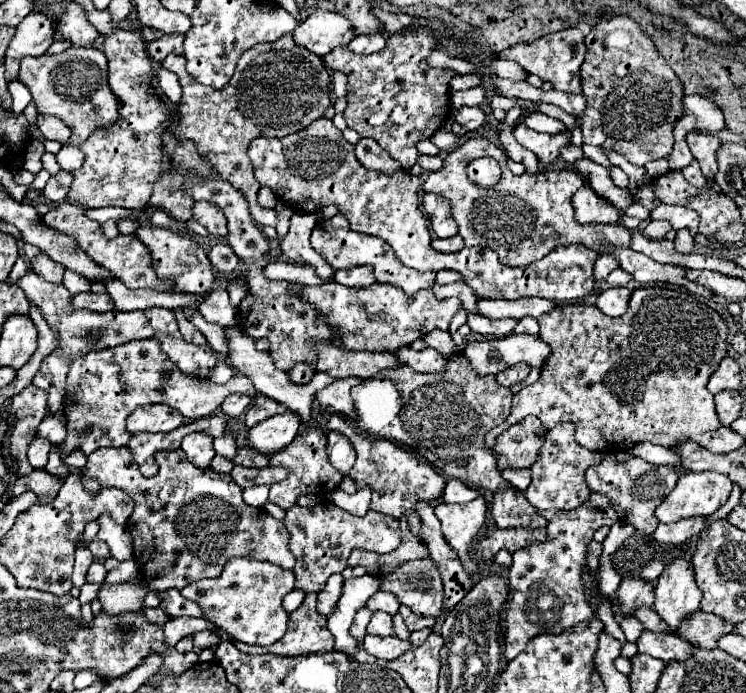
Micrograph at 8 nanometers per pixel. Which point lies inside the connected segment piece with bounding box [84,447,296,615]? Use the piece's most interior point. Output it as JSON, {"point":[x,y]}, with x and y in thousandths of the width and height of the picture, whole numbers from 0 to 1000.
{"point":[252,753]}

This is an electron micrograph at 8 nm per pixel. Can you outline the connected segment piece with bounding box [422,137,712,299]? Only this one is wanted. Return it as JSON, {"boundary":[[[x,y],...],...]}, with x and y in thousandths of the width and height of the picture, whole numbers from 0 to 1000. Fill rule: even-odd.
{"boundary":[[[627,201],[609,218],[603,218],[595,227],[595,241],[590,247],[582,247],[574,253],[566,273],[571,278],[587,278],[603,290],[606,313],[611,316],[617,328],[617,339],[625,354],[649,354],[668,365],[670,377],[684,385],[708,385],[710,380],[732,371],[743,356],[748,354],[786,354],[788,359],[796,359],[802,365],[818,365],[831,377],[831,385],[850,397],[855,408],[903,408],[914,411],[928,423],[936,423],[946,431],[954,429],[952,417],[944,411],[936,411],[920,400],[920,388],[909,382],[887,382],[874,377],[871,371],[853,365],[842,359],[845,351],[845,333],[834,328],[831,322],[823,325],[807,325],[807,322],[788,322],[780,325],[769,313],[767,299],[767,281],[780,267],[780,255],[764,244],[740,247],[732,244],[721,253],[702,250],[702,253],[686,253],[678,238],[678,221],[665,212],[662,206],[651,201]],[[641,227],[662,227],[668,238],[673,241],[673,255],[660,273],[646,273],[643,267],[635,267],[622,247],[622,238]]]}

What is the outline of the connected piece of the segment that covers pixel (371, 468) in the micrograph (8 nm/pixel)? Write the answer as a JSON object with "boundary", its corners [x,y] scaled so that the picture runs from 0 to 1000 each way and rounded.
{"boundary":[[[445,599],[442,608],[440,608],[440,619],[464,628],[469,633],[469,639],[475,642],[480,659],[477,659],[477,668],[469,677],[466,685],[477,694],[480,706],[485,706],[485,703],[499,706],[496,734],[517,740],[517,743],[525,743],[531,749],[544,746],[547,758],[550,758],[550,766],[558,775],[563,775],[563,781],[566,781],[566,769],[563,769],[566,749],[560,746],[558,729],[563,723],[568,723],[568,726],[590,726],[598,691],[590,683],[584,683],[576,671],[571,671],[560,659],[555,659],[547,651],[542,651],[536,642],[528,642],[528,636],[517,636],[517,633],[515,636],[496,636],[496,633],[488,633],[485,628],[480,628],[469,616],[469,610],[461,602]]]}

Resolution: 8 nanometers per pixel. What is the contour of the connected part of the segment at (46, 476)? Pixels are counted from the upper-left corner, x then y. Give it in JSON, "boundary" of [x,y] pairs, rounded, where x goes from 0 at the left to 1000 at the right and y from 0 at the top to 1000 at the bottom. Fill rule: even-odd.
{"boundary":[[[46,677],[40,685],[35,688],[24,688],[24,694],[16,700],[16,717],[32,711],[32,709],[46,709],[51,711],[51,726],[67,726],[80,706],[83,694],[72,685],[67,685],[64,680],[54,680]]]}

